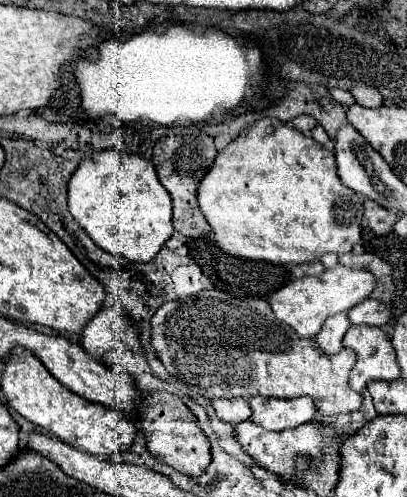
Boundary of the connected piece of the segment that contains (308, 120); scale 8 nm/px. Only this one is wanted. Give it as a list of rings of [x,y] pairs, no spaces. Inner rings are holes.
[[[299,116],[299,118],[295,118],[293,120],[293,126],[297,128],[297,130],[301,130],[303,134],[309,134],[313,128],[315,128],[315,120],[311,118],[311,116]]]

